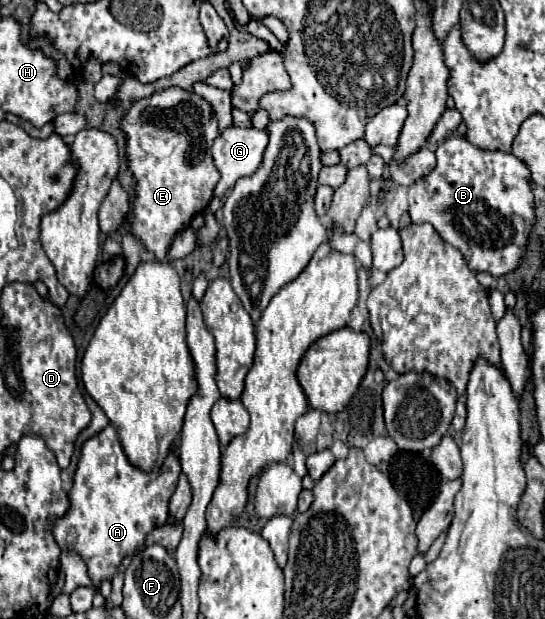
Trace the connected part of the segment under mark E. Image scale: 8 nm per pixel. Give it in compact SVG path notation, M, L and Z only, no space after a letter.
M170 87L134 101L122 117L120 129L126 135L128 171L136 179L132 211L124 217L120 231L136 237L146 251L164 261L174 237L208 207L220 179L210 155L212 143L220 135L216 117L194 91Z

